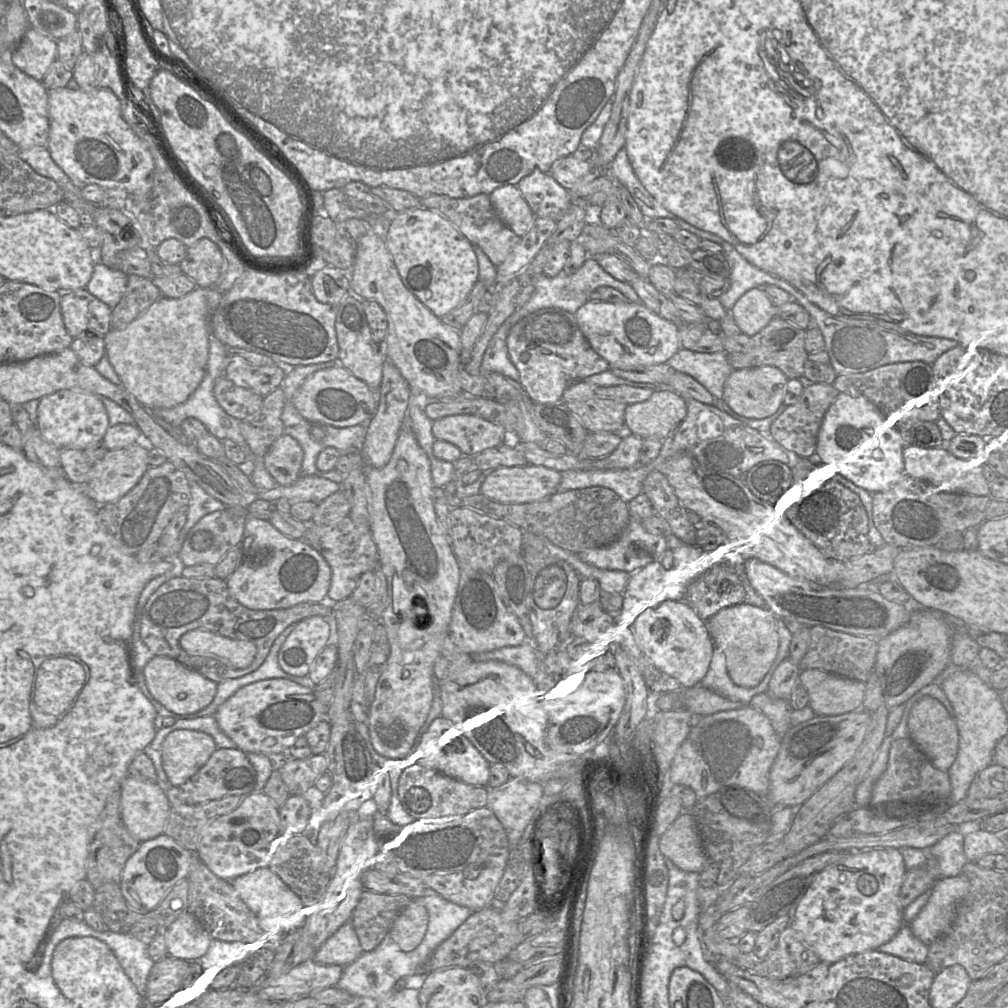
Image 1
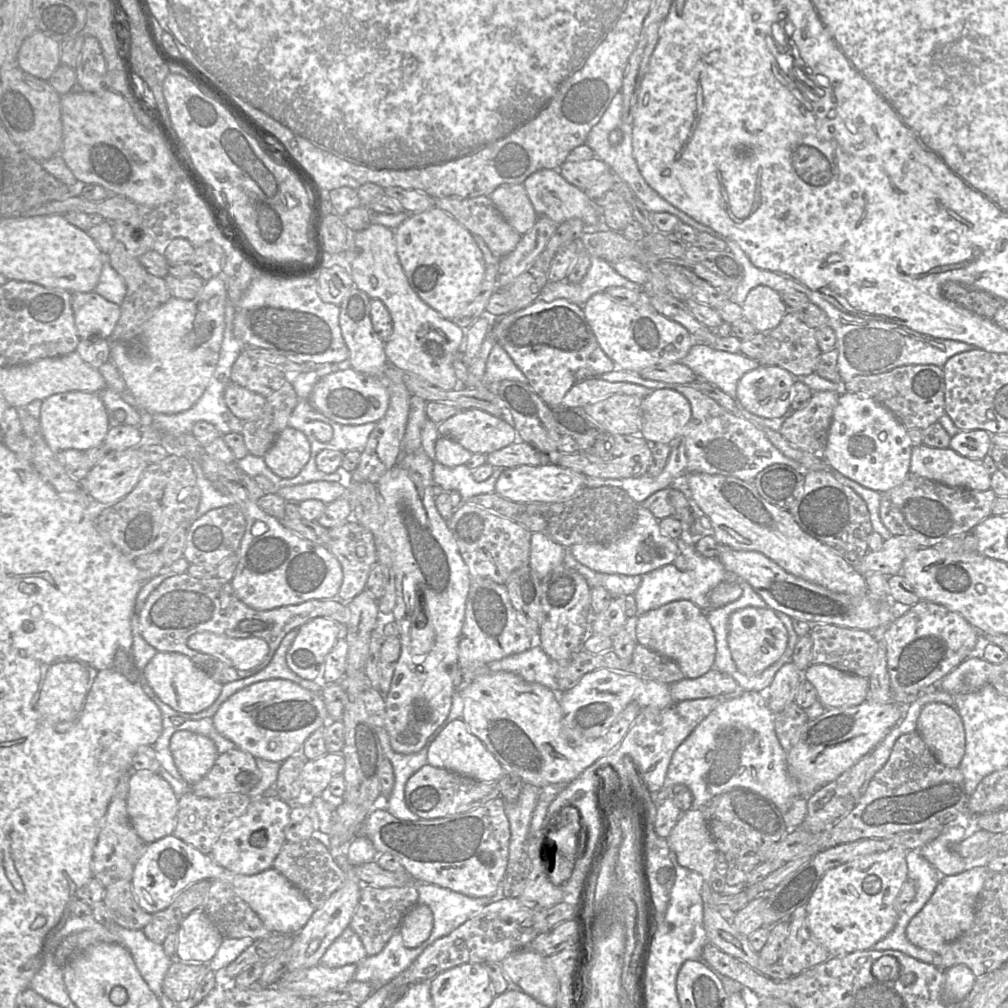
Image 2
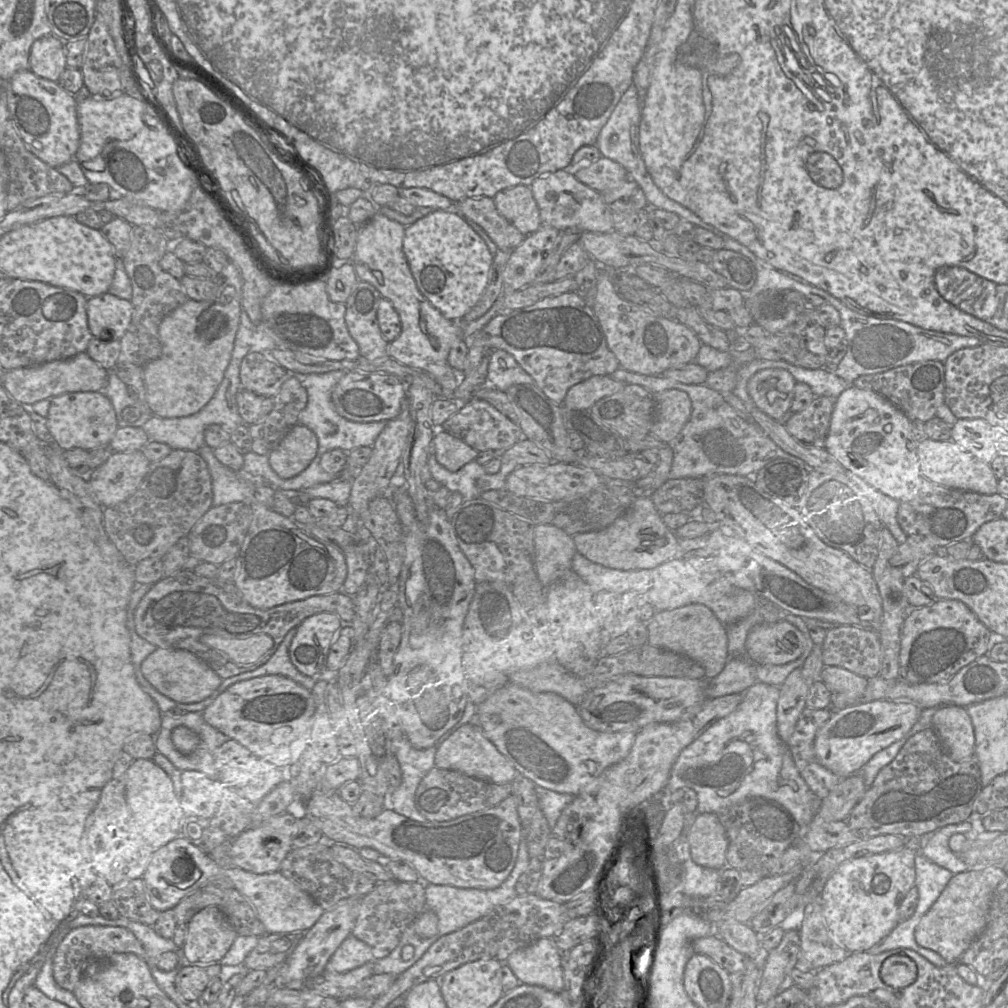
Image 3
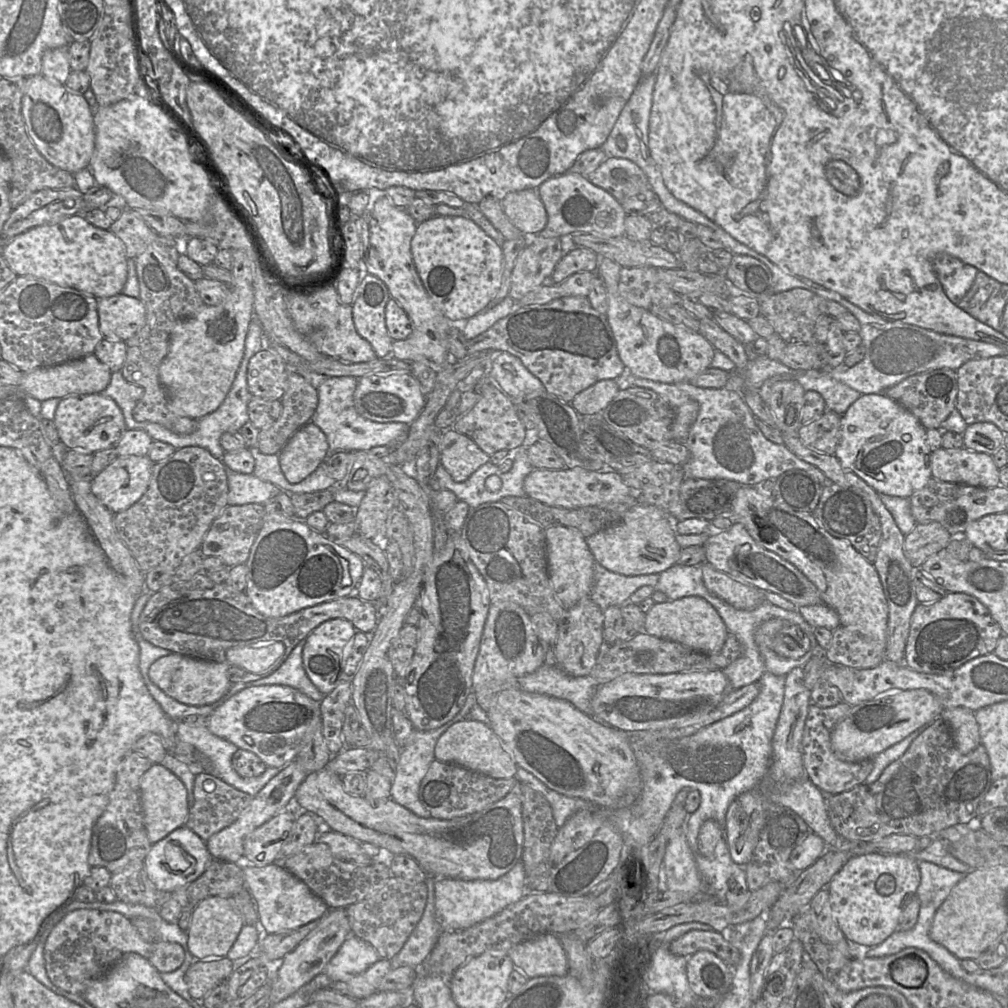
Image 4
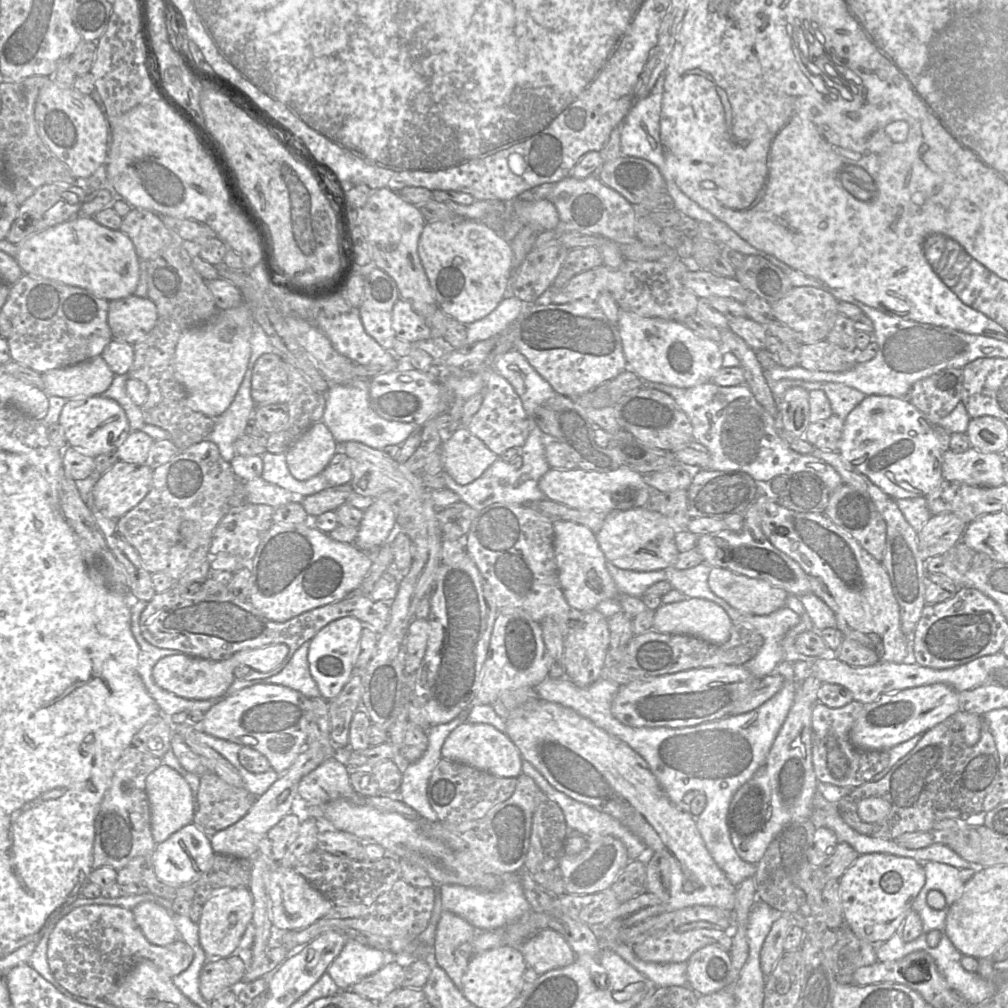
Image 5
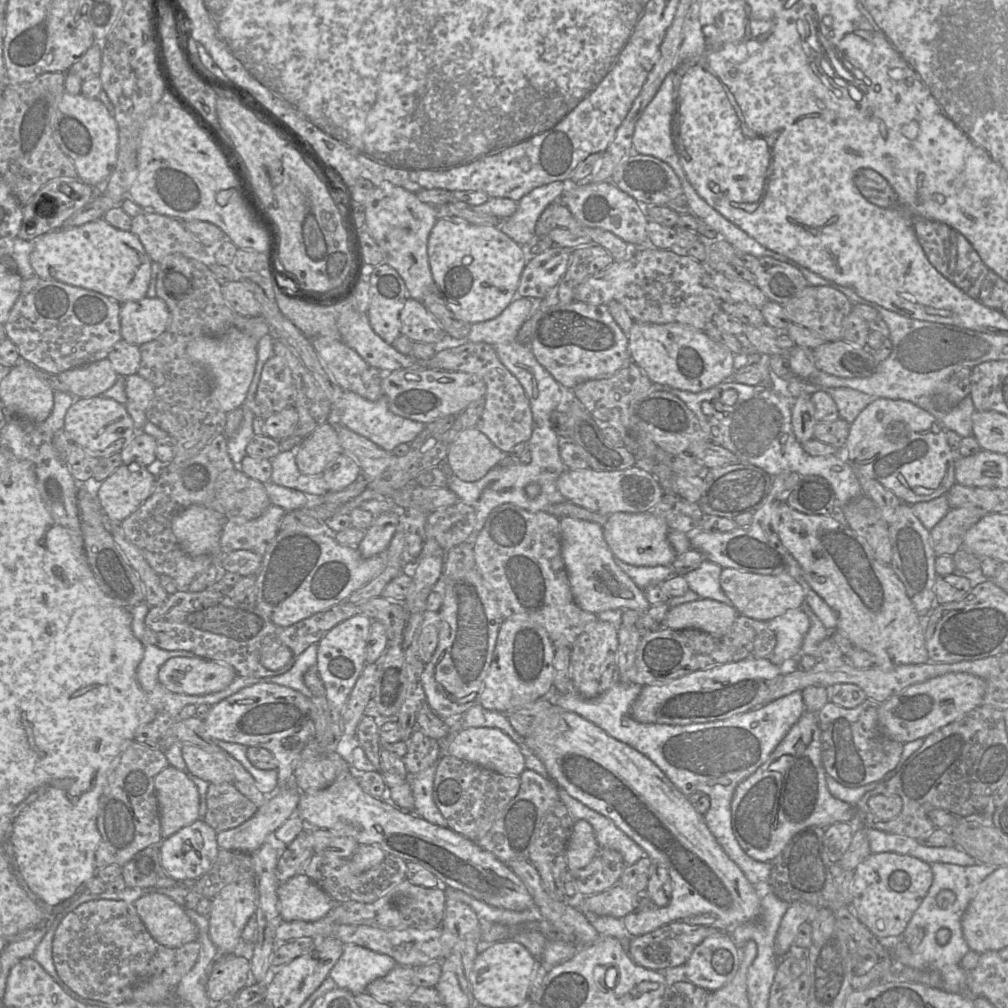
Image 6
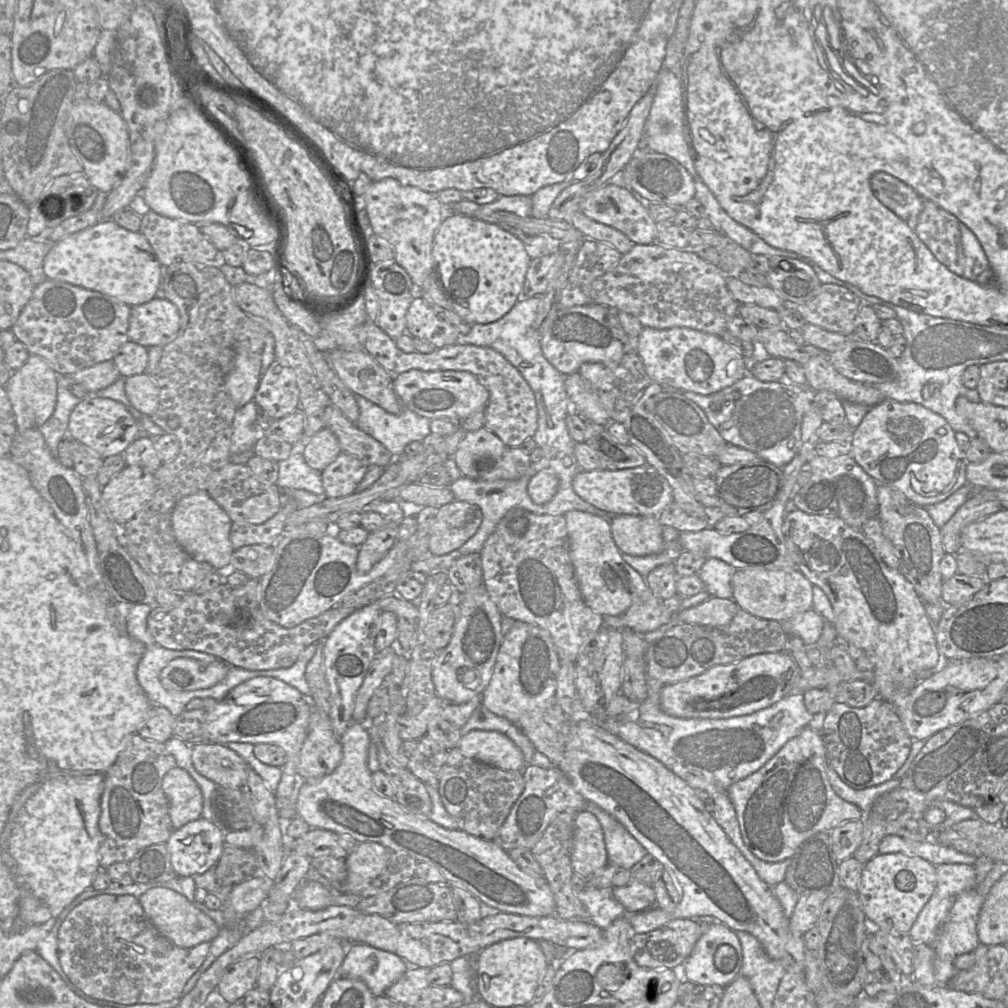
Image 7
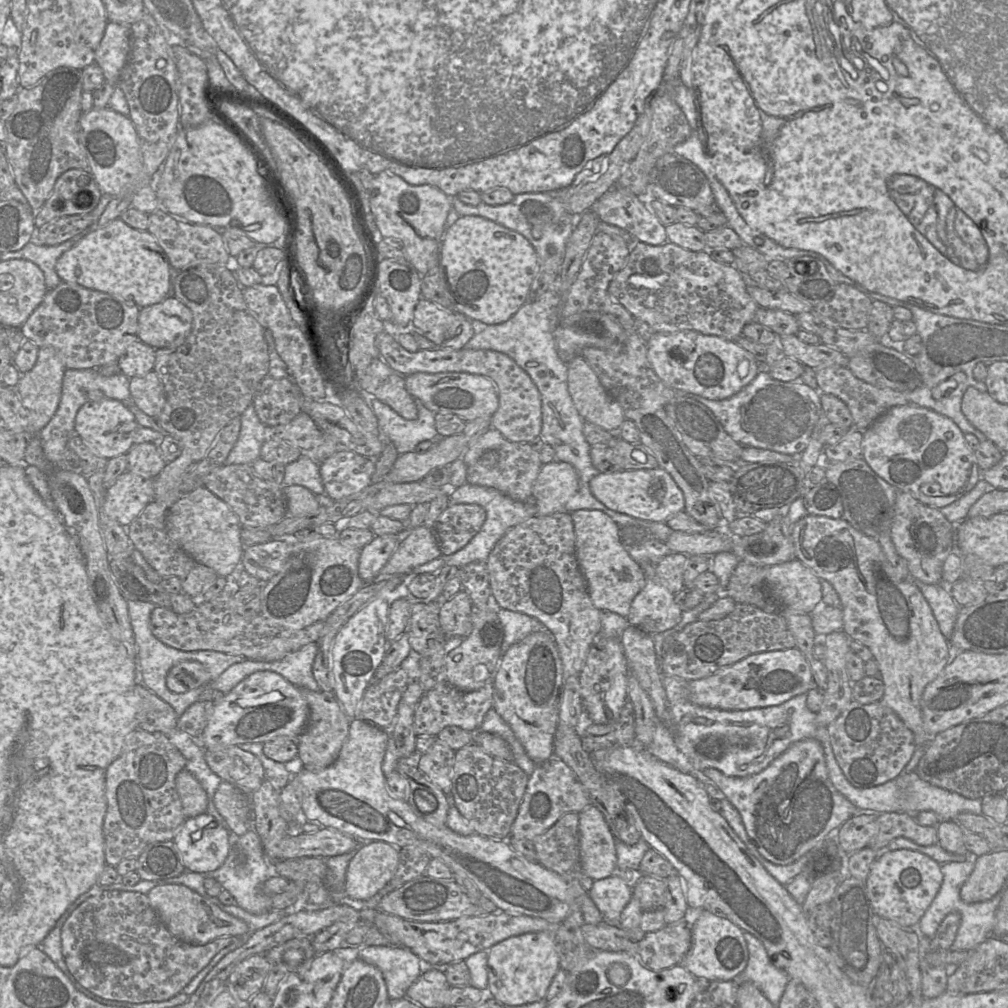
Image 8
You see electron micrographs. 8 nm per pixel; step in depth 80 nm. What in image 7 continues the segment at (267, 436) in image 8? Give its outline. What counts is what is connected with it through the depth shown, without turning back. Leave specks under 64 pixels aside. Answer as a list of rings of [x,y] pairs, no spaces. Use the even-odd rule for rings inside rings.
[[[251,401],[238,408],[233,422],[232,443],[230,447],[231,456],[240,454],[247,450],[253,450],[256,442],[267,434],[257,424],[256,403]]]

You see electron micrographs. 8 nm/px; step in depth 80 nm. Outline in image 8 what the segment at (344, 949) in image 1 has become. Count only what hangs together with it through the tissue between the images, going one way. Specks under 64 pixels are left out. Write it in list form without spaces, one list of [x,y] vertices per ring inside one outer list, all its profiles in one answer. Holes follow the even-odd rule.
[[[371,945],[362,948],[357,958],[377,967],[382,972],[390,1000],[404,998],[407,989],[422,973],[420,958],[403,947]]]

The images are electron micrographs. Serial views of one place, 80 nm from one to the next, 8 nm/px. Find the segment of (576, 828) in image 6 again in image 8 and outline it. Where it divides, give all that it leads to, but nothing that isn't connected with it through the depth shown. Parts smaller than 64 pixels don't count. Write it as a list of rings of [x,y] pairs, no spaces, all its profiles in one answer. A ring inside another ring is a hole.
[[[594,805],[579,813],[580,861],[586,876],[597,881],[616,874],[616,841],[604,815]]]

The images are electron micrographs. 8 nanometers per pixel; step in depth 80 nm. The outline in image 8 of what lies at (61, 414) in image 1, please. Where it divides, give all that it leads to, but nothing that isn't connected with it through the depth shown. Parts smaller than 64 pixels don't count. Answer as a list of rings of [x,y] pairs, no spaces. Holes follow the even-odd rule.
[[[115,399],[88,401],[78,410],[75,418],[75,433],[98,456],[107,460],[126,454],[134,445],[134,437],[141,427],[135,415],[123,403]]]

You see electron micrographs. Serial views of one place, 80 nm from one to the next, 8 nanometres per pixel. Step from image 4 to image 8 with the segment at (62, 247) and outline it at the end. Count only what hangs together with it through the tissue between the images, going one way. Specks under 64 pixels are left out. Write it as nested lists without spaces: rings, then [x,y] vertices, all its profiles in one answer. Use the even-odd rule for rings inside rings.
[[[120,218],[88,232],[56,262],[55,271],[62,282],[108,293],[139,308],[163,301],[171,291],[171,266],[155,237],[139,231]]]

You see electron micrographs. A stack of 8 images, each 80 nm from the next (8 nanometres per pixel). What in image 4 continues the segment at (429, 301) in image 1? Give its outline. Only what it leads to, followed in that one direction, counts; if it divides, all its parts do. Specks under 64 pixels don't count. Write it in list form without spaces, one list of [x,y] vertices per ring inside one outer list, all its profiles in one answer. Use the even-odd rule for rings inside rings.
[[[435,215],[418,223],[411,252],[426,292],[453,324],[461,324],[485,310],[500,288],[502,247],[466,216]]]

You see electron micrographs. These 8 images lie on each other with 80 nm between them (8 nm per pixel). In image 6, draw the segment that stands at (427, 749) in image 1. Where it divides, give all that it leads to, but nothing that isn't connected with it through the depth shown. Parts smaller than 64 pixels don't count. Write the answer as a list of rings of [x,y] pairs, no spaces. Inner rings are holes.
[[[471,727],[460,729],[448,740],[443,752],[467,762],[491,769],[500,774],[520,776],[525,768],[522,748],[499,728]]]

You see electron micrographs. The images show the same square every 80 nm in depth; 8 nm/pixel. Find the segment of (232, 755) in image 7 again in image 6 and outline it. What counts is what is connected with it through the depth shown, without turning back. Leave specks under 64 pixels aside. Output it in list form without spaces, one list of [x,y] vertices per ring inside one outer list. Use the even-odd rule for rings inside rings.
[[[182,743],[181,748],[186,766],[193,775],[213,784],[233,784],[233,767],[225,756],[228,753],[209,753],[189,743]]]

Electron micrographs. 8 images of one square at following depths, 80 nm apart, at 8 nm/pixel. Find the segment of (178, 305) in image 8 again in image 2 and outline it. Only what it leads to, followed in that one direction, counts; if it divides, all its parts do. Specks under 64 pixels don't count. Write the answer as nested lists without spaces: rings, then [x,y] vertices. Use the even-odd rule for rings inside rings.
[[[94,291],[72,293],[72,310],[80,339],[109,340],[120,318],[120,305]]]

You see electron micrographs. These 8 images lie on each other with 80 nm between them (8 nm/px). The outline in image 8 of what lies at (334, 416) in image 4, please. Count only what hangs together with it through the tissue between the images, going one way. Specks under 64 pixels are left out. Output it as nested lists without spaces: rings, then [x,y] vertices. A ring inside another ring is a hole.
[[[369,395],[363,396],[377,417],[381,436],[395,446],[399,455],[413,452],[420,442],[433,440],[438,436],[435,427],[436,414],[420,402],[417,402],[417,418],[408,420],[380,400]]]

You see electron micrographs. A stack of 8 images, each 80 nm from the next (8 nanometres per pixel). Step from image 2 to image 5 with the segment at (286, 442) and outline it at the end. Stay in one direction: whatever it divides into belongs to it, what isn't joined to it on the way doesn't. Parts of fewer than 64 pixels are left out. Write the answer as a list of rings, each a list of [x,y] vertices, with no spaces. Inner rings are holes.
[[[322,422],[306,430],[287,450],[286,463],[291,475],[300,481],[321,474],[339,449],[331,431]]]

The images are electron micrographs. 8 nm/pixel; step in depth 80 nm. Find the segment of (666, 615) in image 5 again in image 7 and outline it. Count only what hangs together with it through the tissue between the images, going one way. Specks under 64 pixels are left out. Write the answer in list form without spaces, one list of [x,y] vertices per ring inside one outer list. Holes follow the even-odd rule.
[[[710,597],[696,606],[680,609],[675,615],[682,623],[722,626],[733,619],[738,609],[732,598]]]

